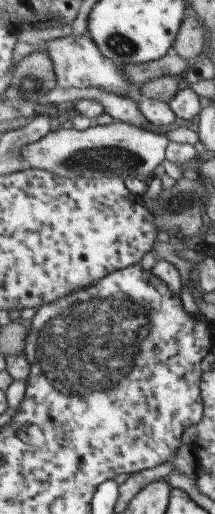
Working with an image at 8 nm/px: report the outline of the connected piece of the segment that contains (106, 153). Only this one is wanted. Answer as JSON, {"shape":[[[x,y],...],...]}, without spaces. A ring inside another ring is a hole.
{"shape":[[[112,121],[106,125],[92,125],[86,130],[66,129],[57,127],[52,130],[42,140],[28,144],[22,151],[22,157],[27,168],[47,169],[59,176],[74,177],[86,176],[89,178],[112,178],[119,177],[122,179],[136,176],[140,178],[148,178],[161,170],[162,161],[167,159],[167,149],[171,140],[168,140],[166,131],[152,132],[145,128],[138,128],[132,123],[122,121]]]}

